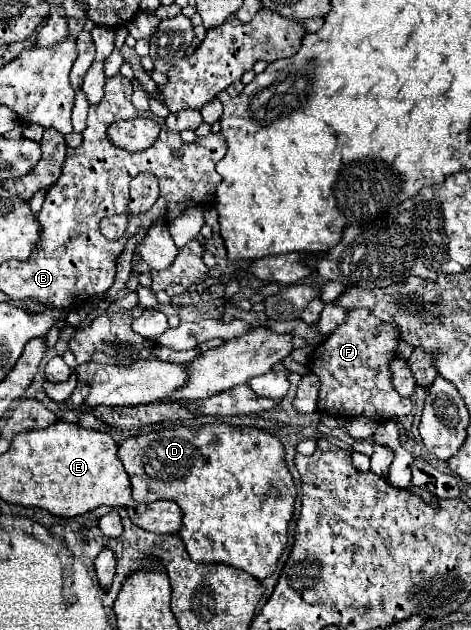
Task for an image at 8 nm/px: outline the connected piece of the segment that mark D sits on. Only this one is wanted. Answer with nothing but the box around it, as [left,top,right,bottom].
[118,425,296,581]

